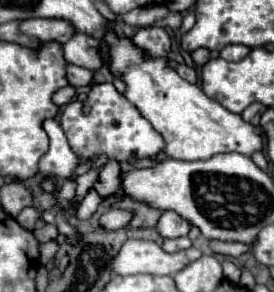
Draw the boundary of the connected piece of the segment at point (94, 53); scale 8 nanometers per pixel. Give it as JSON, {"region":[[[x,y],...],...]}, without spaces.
{"region":[[[74,34],[66,44],[62,44],[62,52],[66,62],[70,64],[88,70],[96,70],[102,66],[100,50],[96,50],[96,42],[92,42],[92,38],[88,38],[86,34]]]}

